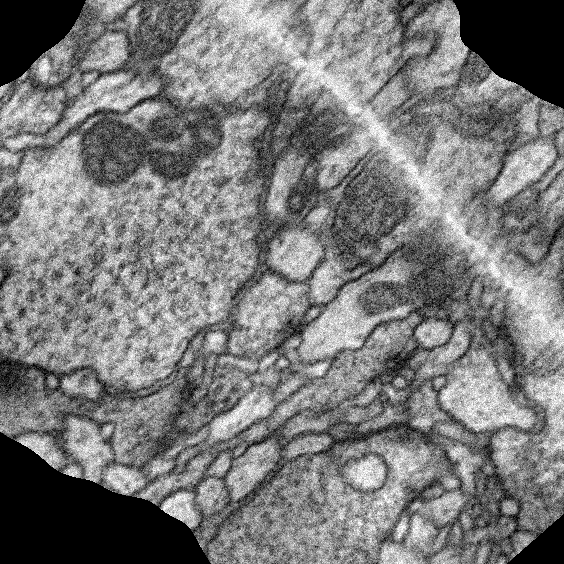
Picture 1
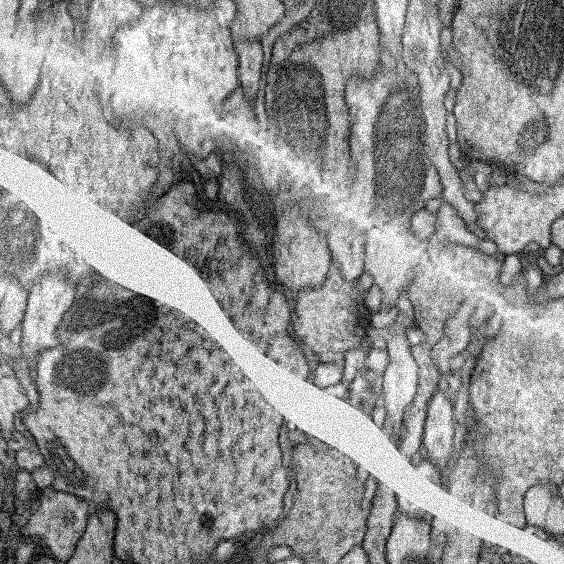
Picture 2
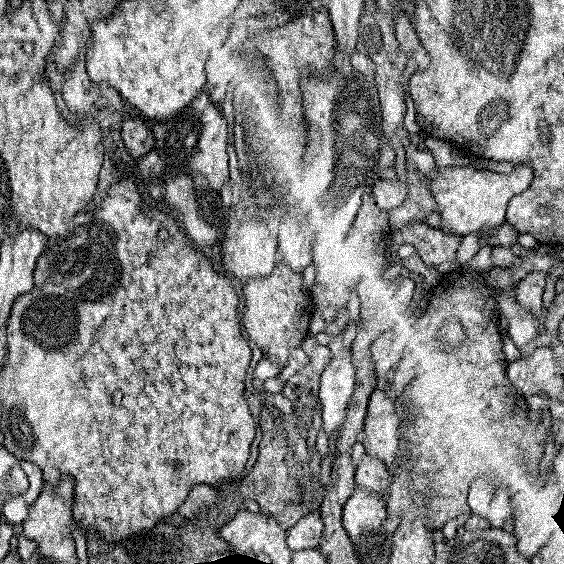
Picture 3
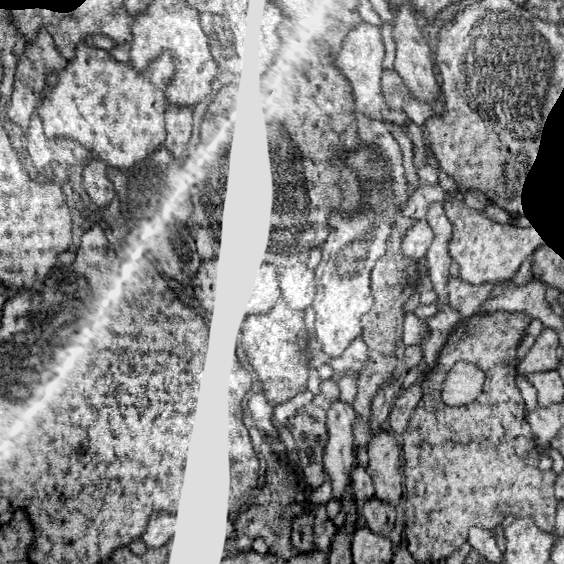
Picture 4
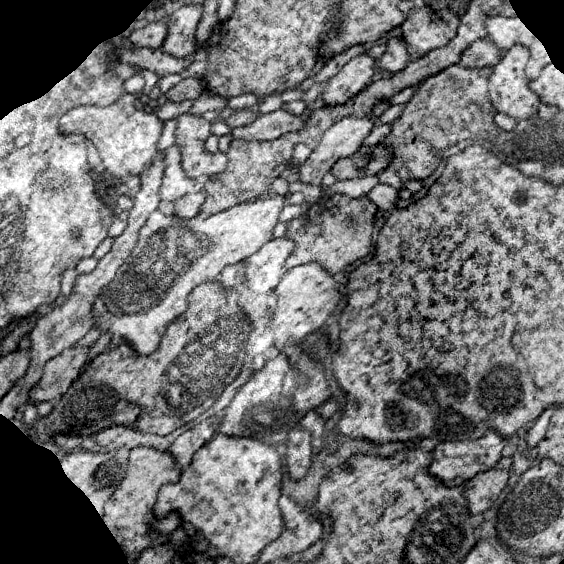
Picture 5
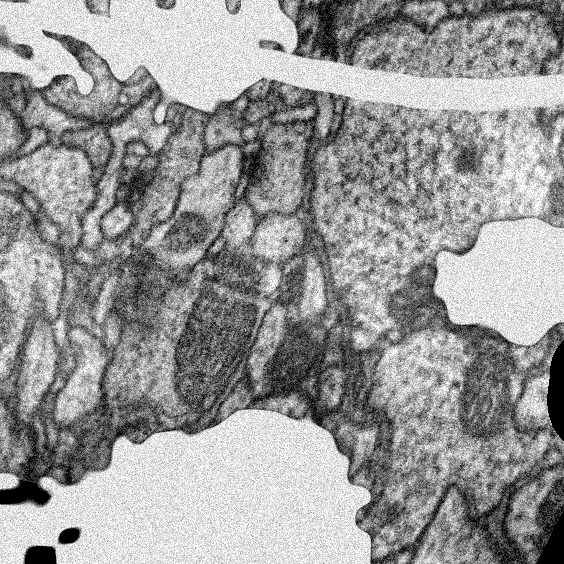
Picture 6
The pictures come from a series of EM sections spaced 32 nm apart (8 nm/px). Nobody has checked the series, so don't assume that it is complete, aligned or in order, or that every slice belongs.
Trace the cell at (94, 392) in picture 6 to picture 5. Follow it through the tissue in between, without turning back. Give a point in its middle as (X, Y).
(59, 372)

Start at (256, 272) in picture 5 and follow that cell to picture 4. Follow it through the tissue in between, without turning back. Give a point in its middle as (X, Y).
(297, 283)

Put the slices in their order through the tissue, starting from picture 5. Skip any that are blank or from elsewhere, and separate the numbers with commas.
5, 2, 3, 1, 4, 6

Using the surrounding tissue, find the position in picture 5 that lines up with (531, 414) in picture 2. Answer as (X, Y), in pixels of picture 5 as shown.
(282, 16)

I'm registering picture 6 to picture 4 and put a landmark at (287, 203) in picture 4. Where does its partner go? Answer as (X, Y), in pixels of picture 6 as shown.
(213, 308)

